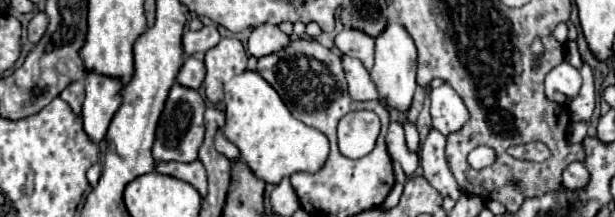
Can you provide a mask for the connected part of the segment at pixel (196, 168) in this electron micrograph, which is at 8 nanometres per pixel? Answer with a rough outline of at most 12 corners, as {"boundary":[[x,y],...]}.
{"boundary":[[159,162],[157,172],[189,182],[207,194],[205,168],[193,162]]}

